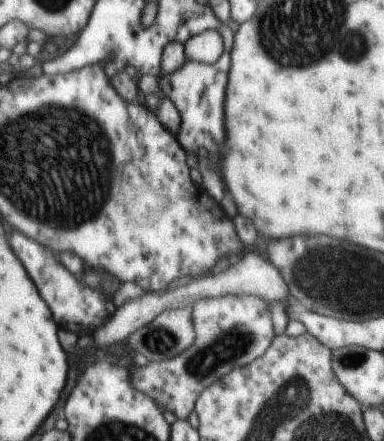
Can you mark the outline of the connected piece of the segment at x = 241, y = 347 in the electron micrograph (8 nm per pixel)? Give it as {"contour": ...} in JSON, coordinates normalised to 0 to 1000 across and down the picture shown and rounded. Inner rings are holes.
{"contour":[[[586,669],[576,673],[544,673],[518,678],[503,694],[508,776],[474,805],[451,810],[443,819],[393,821],[362,832],[346,825],[333,839],[344,875],[391,898],[419,925],[451,934],[461,950],[487,955],[487,946],[503,934],[516,893],[552,866],[596,848],[607,837],[643,830],[669,816],[706,785],[716,757],[711,730],[698,689],[659,669]]]}

